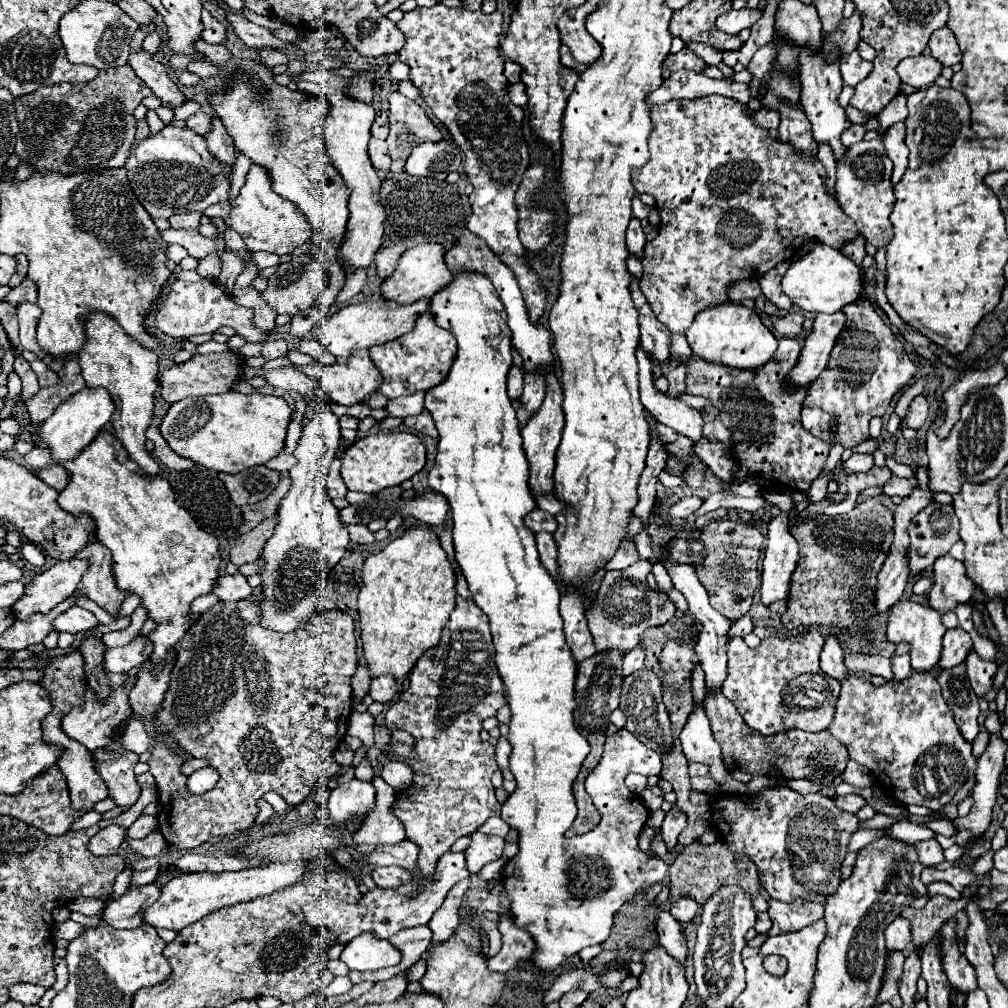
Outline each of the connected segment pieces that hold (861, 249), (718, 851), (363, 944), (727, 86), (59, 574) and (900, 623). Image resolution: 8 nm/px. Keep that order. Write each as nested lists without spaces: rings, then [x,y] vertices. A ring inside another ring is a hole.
[[[859,234],[857,236],[857,240],[851,240],[849,244],[845,244],[843,248],[841,248],[841,252],[845,252],[845,256],[849,256],[861,270],[863,270],[863,258],[865,258],[865,238]]]
[[[715,842],[711,846],[701,844],[689,844],[683,848],[683,852],[677,854],[675,862],[669,866],[669,880],[671,880],[671,894],[669,900],[677,900],[677,896],[689,896],[699,906],[705,906],[705,900],[713,896],[721,884],[737,884],[739,888],[745,888],[749,892],[749,898],[757,898],[761,892],[761,880],[755,864],[745,856],[735,856],[727,850],[723,842]]]
[[[365,932],[345,946],[341,960],[349,970],[379,970],[385,966],[397,966],[401,962],[401,952],[397,952],[389,940],[377,940],[377,936]]]
[[[679,70],[663,80],[663,84],[647,96],[649,106],[665,104],[669,100],[681,100],[681,98],[699,98],[707,94],[719,94],[733,98],[741,104],[747,104],[751,100],[747,84],[737,84],[731,80],[711,80],[705,74],[695,74],[687,70]]]
[[[59,560],[25,586],[23,598],[11,608],[11,612],[17,620],[25,620],[35,612],[49,612],[77,590],[85,568],[89,568],[87,560]]]
[[[897,602],[891,608],[889,620],[887,620],[887,640],[895,646],[901,642],[907,642],[911,646],[909,656],[911,656],[911,666],[915,672],[927,672],[937,666],[937,660],[941,658],[941,640],[945,630],[947,628],[943,626],[941,616],[933,608],[921,606],[915,602]]]

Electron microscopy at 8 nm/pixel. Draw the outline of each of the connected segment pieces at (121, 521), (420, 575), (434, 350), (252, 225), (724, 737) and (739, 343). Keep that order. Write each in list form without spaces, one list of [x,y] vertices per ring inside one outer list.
[[[99,432],[97,438],[85,448],[75,460],[63,462],[63,466],[71,474],[71,482],[67,488],[59,494],[59,506],[67,510],[73,516],[89,514],[97,524],[97,538],[111,550],[113,554],[113,576],[117,588],[123,592],[133,592],[141,598],[141,606],[147,610],[149,620],[153,620],[157,626],[149,634],[149,640],[153,642],[153,668],[161,668],[165,664],[165,656],[169,650],[173,650],[179,640],[185,636],[185,632],[193,626],[195,618],[191,612],[191,602],[197,596],[213,592],[217,578],[219,578],[219,542],[215,536],[207,534],[197,526],[193,516],[181,508],[175,502],[175,494],[169,488],[169,482],[159,476],[145,474],[135,460],[129,458],[127,450],[121,446],[121,442],[109,434]]]
[[[409,526],[393,542],[389,542],[381,552],[371,554],[363,566],[363,590],[359,594],[357,610],[361,622],[361,640],[365,662],[371,672],[371,678],[381,674],[393,674],[395,678],[405,676],[415,662],[423,656],[425,650],[433,648],[441,640],[441,628],[453,612],[453,600],[457,598],[457,576],[451,568],[445,550],[431,526]]]
[[[423,312],[417,320],[411,332],[403,334],[401,338],[373,346],[369,350],[373,364],[377,364],[383,382],[379,392],[385,394],[387,398],[397,398],[397,396],[407,396],[413,392],[427,392],[427,388],[435,388],[449,376],[449,368],[453,366],[457,352],[457,342],[450,332],[445,332],[439,328],[439,324],[433,320],[431,312]]]
[[[251,164],[245,186],[241,188],[237,200],[231,204],[231,216],[227,218],[227,224],[243,236],[243,242],[251,252],[265,250],[279,256],[291,254],[313,234],[313,228],[309,228],[303,214],[289,200],[281,198],[277,192],[271,190],[269,172],[265,172],[265,168],[261,168],[259,164]]]
[[[705,688],[703,704],[711,720],[713,736],[723,750],[723,762],[735,780],[749,782],[755,776],[763,776],[769,768],[779,768],[787,778],[809,778],[817,784],[829,784],[845,770],[849,760],[847,748],[837,738],[833,738],[829,730],[813,734],[795,728],[789,732],[779,732],[777,736],[761,736],[761,732],[753,732],[753,728],[741,720],[737,708],[723,696],[723,692],[709,692],[709,688]]]
[[[735,302],[707,308],[697,314],[685,336],[695,356],[729,368],[761,368],[761,364],[767,364],[777,350],[777,338],[761,322],[757,312]]]

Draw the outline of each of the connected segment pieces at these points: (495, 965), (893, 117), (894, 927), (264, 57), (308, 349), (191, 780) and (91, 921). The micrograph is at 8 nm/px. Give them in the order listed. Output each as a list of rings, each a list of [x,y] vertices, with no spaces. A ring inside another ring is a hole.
[[[501,914],[499,924],[501,924],[499,930],[503,932],[503,948],[497,956],[487,958],[485,962],[495,972],[507,972],[519,960],[529,960],[535,944],[533,944],[533,938],[529,936],[529,932],[513,926],[509,914]],[[505,932],[511,932],[511,934],[505,934]]]
[[[897,94],[881,112],[879,112],[879,132],[883,132],[885,128],[889,128],[891,124],[905,120],[907,118],[907,106],[905,106],[905,96]]]
[[[903,916],[895,918],[885,930],[887,950],[905,950],[911,944],[911,922]]]
[[[265,48],[265,50],[261,50],[261,64],[265,64],[267,68],[277,66],[277,64],[287,64],[287,56],[283,52],[279,52],[279,50]]]
[[[301,338],[301,340],[297,342],[297,350],[303,352],[303,354],[307,354],[307,356],[311,356],[313,360],[317,360],[317,362],[321,362],[321,364],[327,364],[327,366],[329,366],[329,364],[335,364],[335,356],[329,354],[329,350],[325,350],[319,340]]]
[[[215,768],[197,770],[197,772],[193,772],[193,774],[187,778],[189,794],[205,794],[207,790],[215,788],[217,780],[219,780],[219,776],[217,776],[217,770],[215,770]]]
[[[103,911],[97,916],[85,916],[78,912],[71,912],[70,919],[84,926],[98,926],[103,921]]]

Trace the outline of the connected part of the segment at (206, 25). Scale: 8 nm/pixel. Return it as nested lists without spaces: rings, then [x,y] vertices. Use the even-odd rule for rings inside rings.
[[[203,10],[203,32],[201,38],[207,44],[227,44],[227,26],[213,18],[209,10]]]

